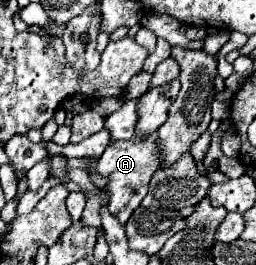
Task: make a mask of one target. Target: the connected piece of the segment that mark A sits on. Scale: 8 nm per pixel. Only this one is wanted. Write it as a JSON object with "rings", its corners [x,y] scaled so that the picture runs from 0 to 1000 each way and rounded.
{"rings":[[[461,528],[430,543],[391,604],[375,611],[375,657],[414,672],[422,694],[398,709],[422,732],[422,792],[477,845],[508,823],[508,808],[547,777],[555,747],[578,725],[578,687],[609,649],[609,574],[594,574],[594,528]]]}

